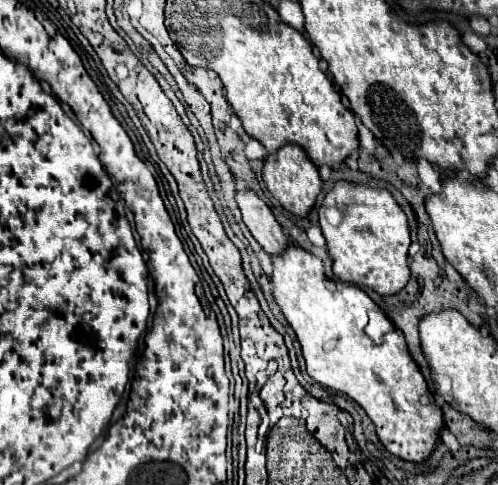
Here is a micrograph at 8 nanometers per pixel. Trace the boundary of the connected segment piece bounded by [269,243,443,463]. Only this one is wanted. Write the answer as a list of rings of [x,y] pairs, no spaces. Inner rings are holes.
[[[289,243],[283,249],[283,253],[273,255],[271,261],[273,261],[273,273],[269,275],[269,283],[273,289],[273,297],[301,343],[309,377],[313,377],[317,383],[333,391],[347,393],[351,399],[355,399],[373,421],[377,437],[389,453],[405,461],[415,461],[415,463],[425,461],[439,439],[439,431],[443,427],[443,413],[441,413],[441,407],[435,403],[433,395],[429,393],[417,363],[411,359],[401,331],[395,329],[387,333],[379,345],[371,343],[371,339],[363,333],[367,325],[367,311],[379,309],[379,307],[357,285],[329,279],[325,275],[323,261],[313,253],[305,251],[303,247]],[[425,395],[427,395],[427,403],[421,403]]]

